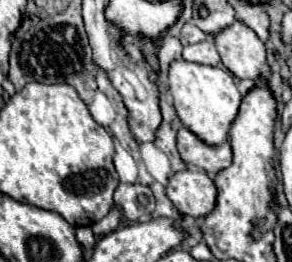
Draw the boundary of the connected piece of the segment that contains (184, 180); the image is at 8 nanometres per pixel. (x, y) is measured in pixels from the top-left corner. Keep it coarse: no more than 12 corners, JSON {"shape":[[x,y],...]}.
{"shape":[[205,172],[171,176],[167,196],[183,216],[213,212],[217,188]]}

